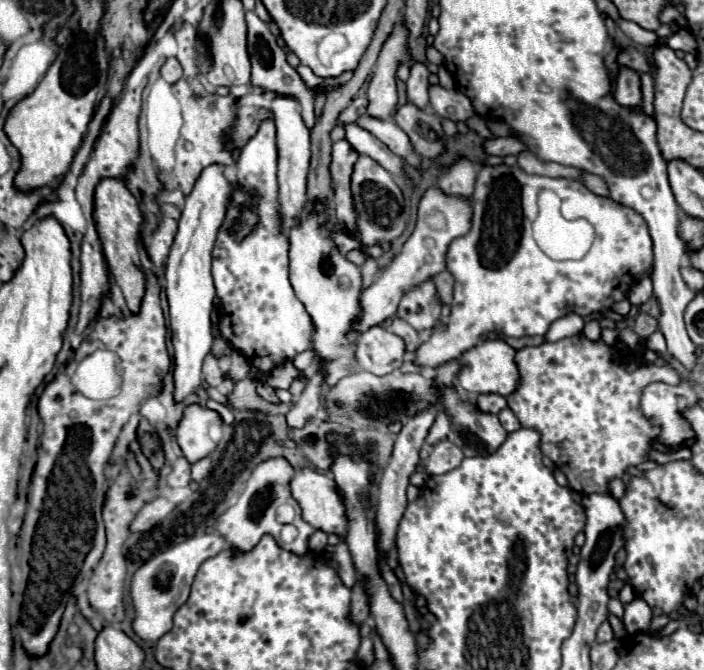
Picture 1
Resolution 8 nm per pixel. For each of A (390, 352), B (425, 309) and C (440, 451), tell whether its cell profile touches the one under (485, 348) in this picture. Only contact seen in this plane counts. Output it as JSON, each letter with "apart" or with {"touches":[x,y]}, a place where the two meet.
{"A":"apart","B":"apart","C":"apart"}

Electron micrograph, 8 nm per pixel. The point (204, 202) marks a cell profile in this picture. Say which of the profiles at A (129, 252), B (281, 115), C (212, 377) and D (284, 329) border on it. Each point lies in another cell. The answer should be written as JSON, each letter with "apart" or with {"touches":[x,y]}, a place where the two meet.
{"A":"apart","B":"apart","C":{"touches":[202,366]},"D":{"touches":[214,244]}}

